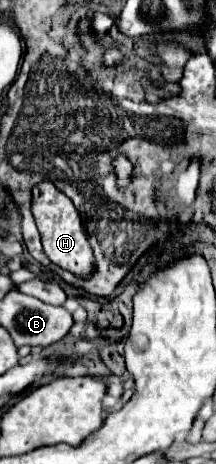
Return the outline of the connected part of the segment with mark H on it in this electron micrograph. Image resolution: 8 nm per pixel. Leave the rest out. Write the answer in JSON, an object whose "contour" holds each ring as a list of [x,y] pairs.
{"contour":[[[44,180],[44,182],[38,182],[36,186],[32,186],[30,198],[32,198],[32,216],[34,216],[34,222],[36,222],[40,238],[42,238],[44,254],[50,258],[50,262],[64,270],[70,270],[78,278],[92,278],[96,274],[92,246],[88,242],[82,216],[76,210],[76,206],[72,204],[72,200],[66,194],[62,194],[62,190],[58,190],[54,186],[54,182],[50,182],[50,180]]]}

